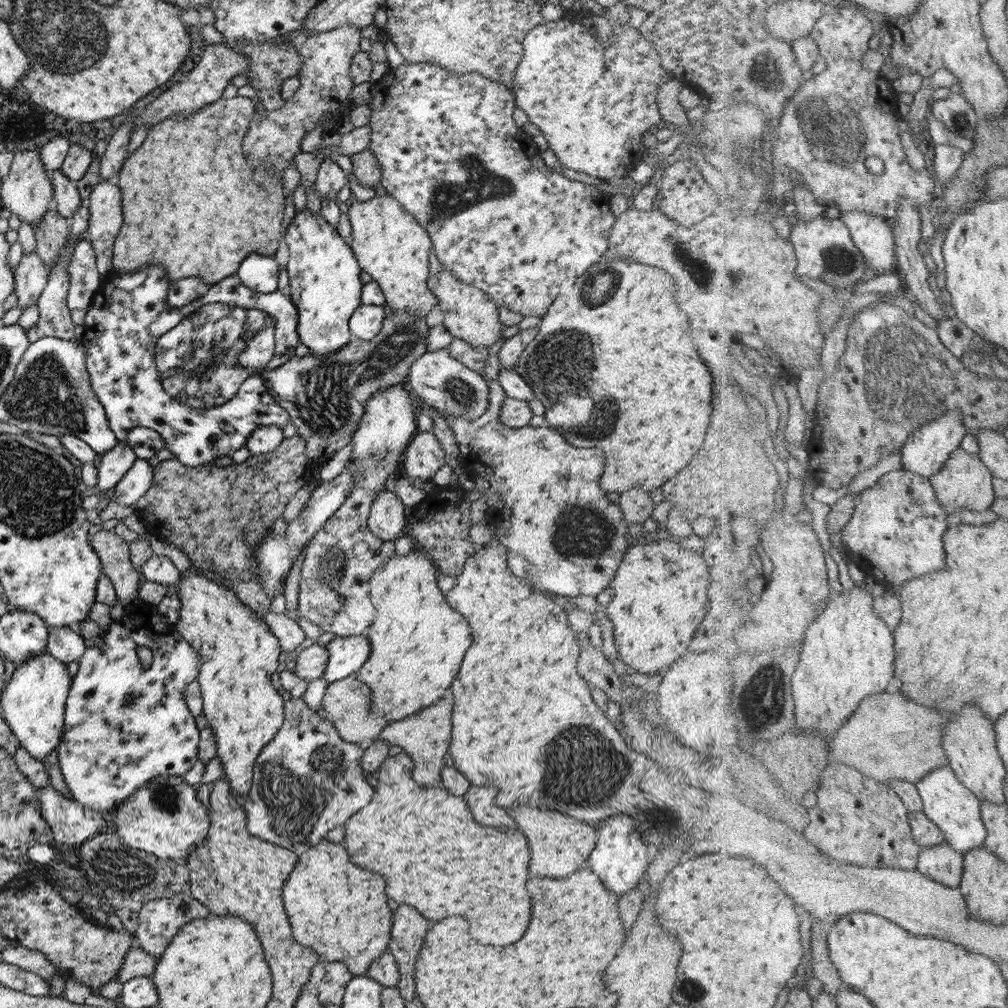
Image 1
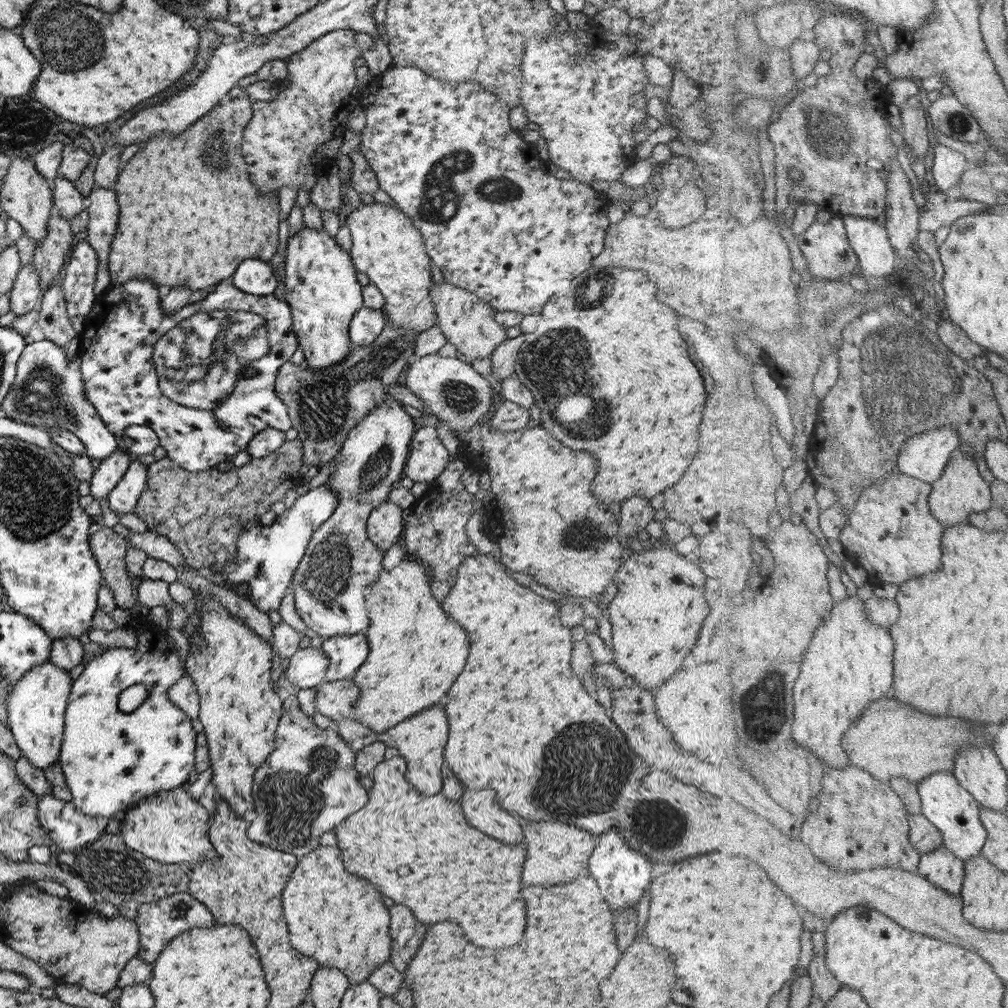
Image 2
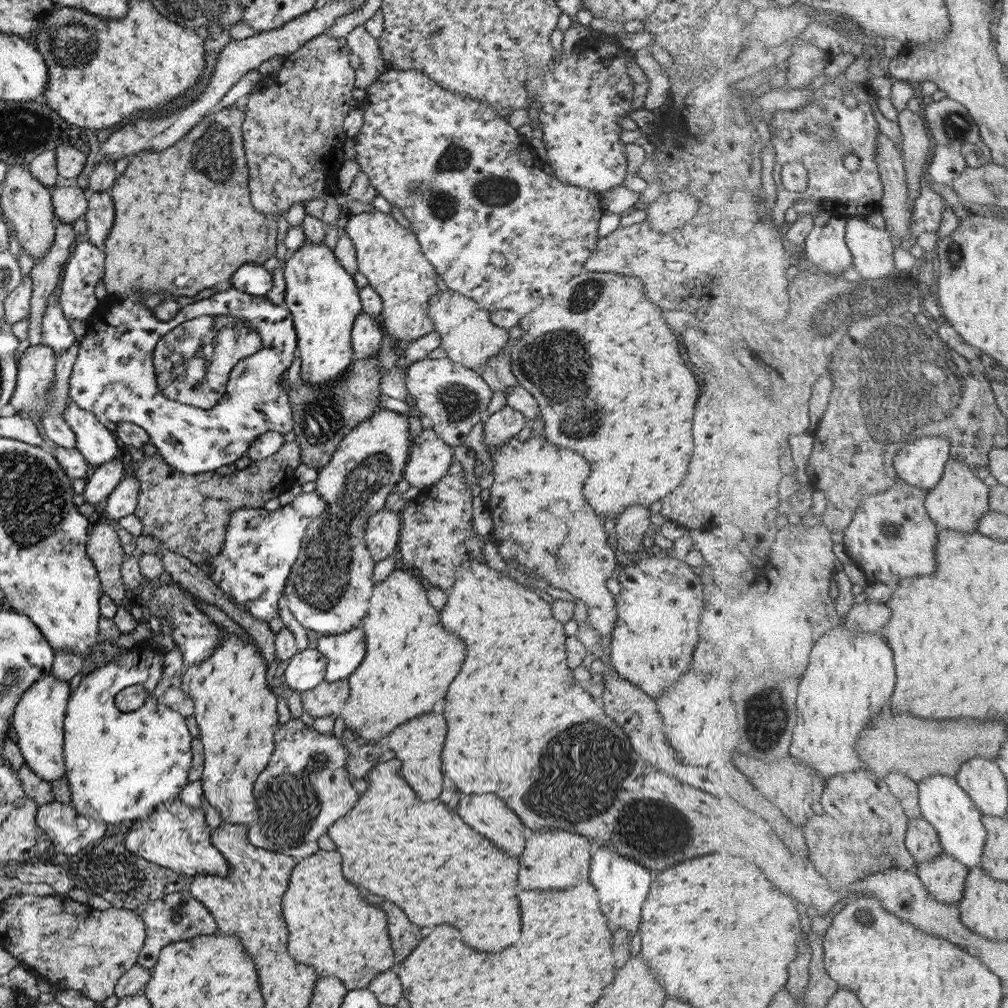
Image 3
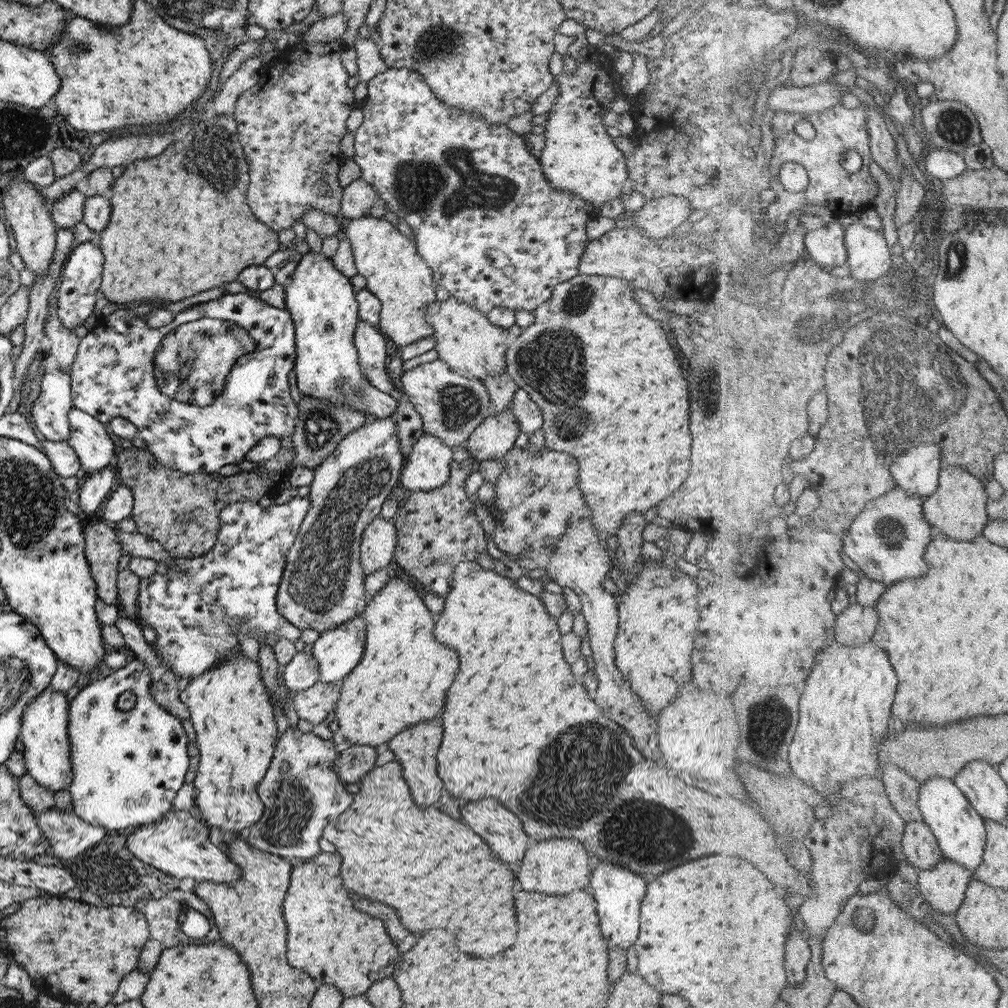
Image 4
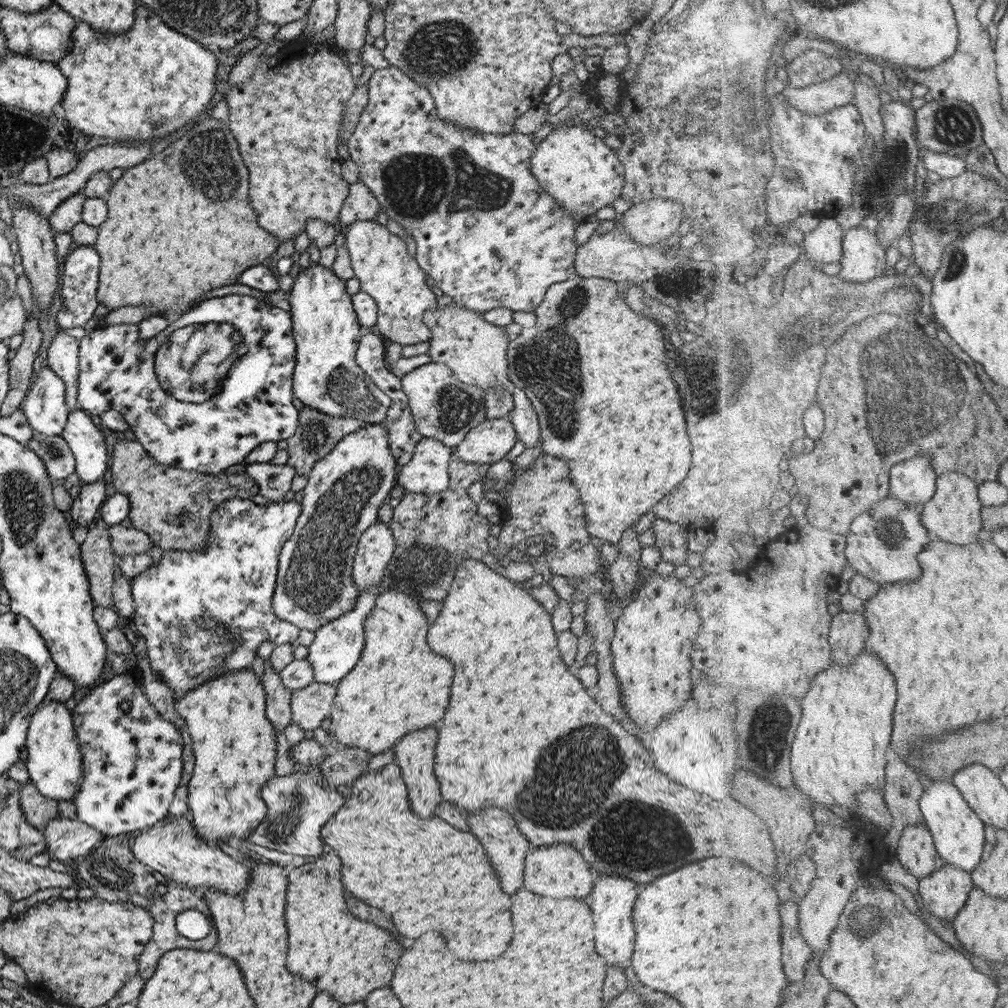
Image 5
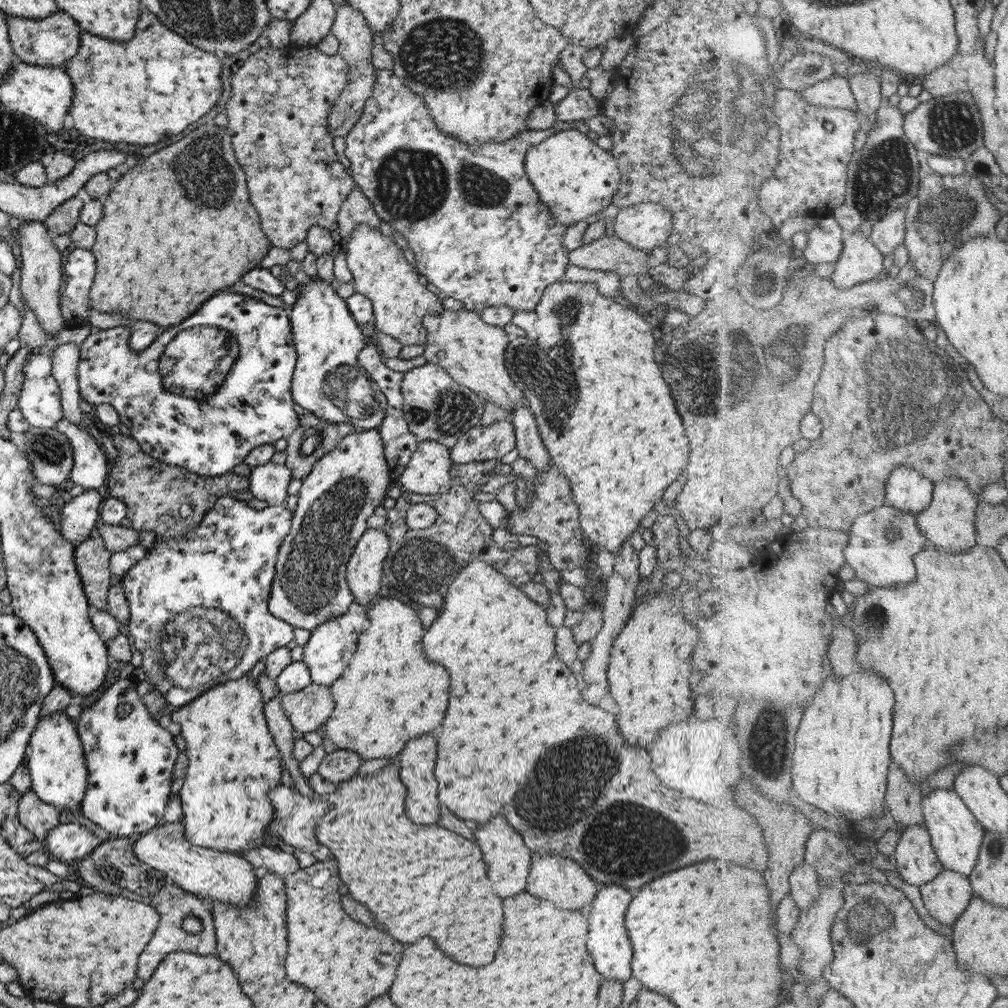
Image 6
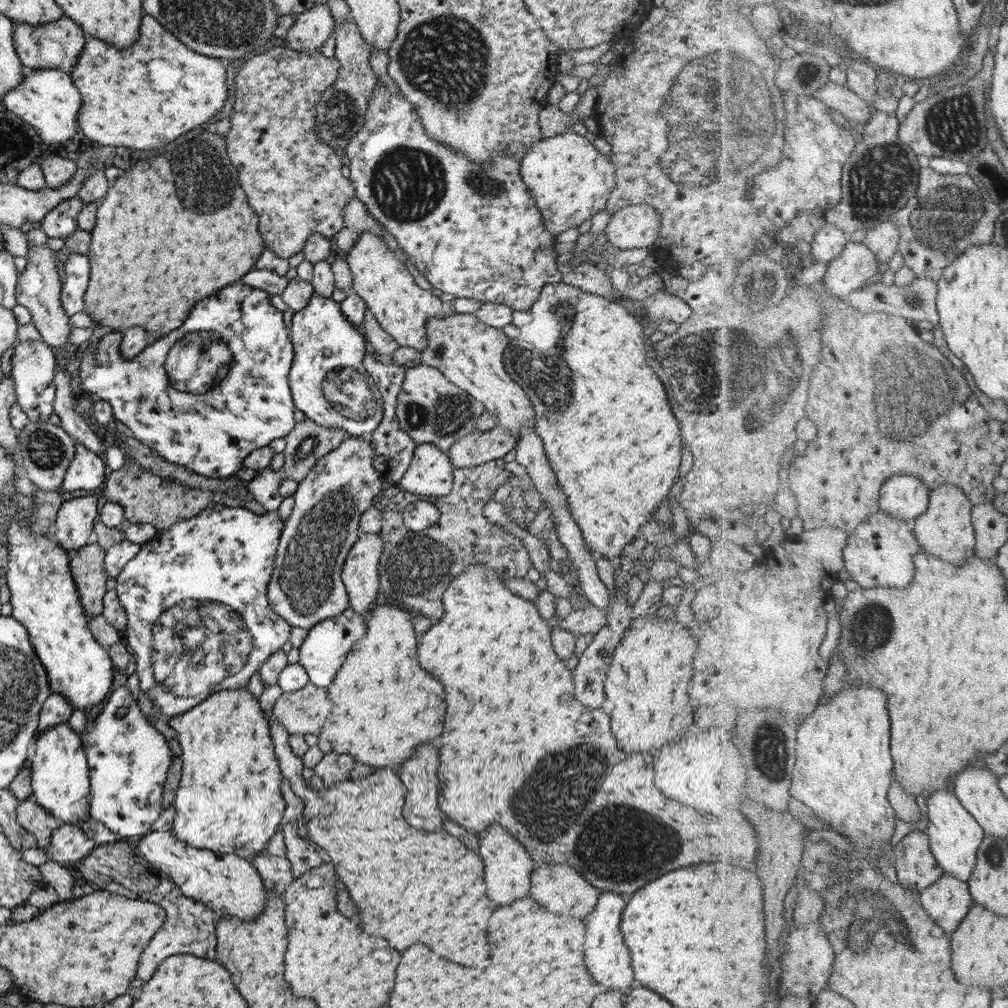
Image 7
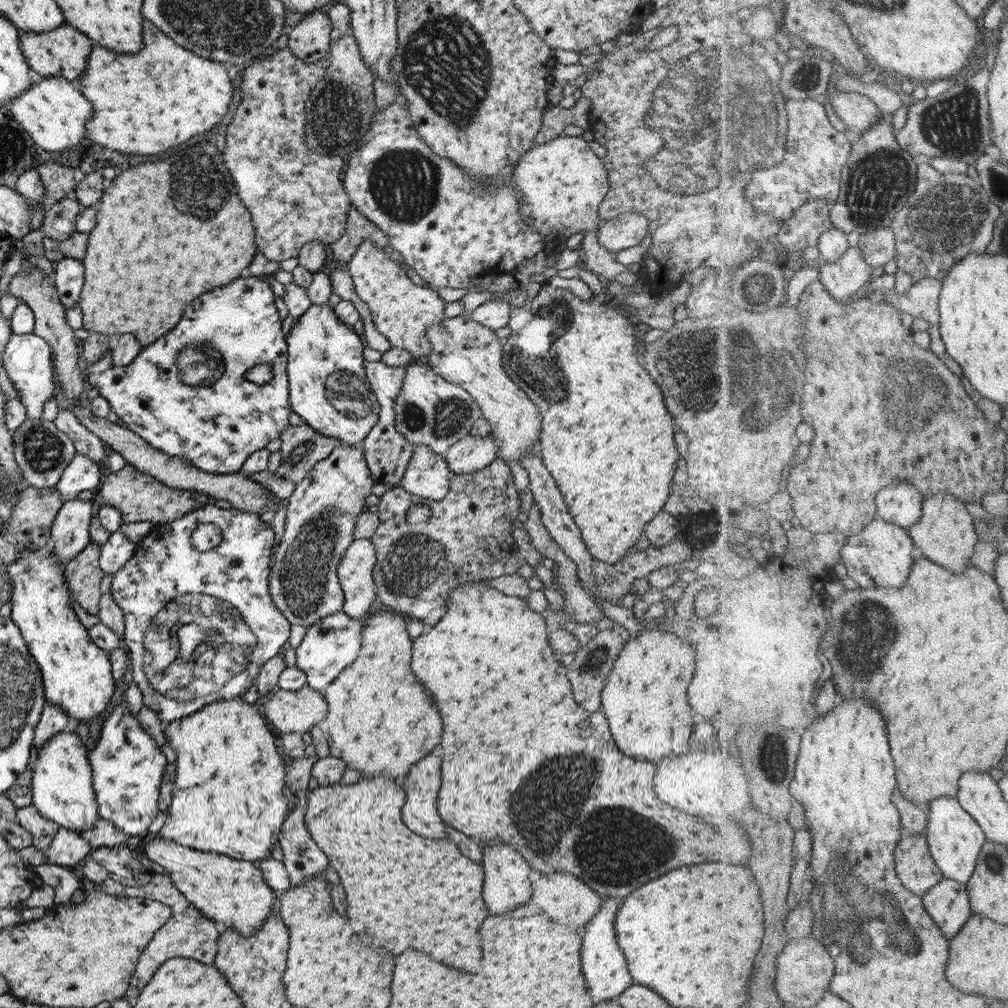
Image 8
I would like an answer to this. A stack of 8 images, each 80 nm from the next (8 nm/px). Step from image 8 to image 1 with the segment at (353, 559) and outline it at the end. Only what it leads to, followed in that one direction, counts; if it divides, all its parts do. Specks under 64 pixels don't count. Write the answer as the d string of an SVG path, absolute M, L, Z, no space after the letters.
M388 478L373 499L367 517L368 529L381 541L394 541L407 529L404 506L394 491L396 478Z

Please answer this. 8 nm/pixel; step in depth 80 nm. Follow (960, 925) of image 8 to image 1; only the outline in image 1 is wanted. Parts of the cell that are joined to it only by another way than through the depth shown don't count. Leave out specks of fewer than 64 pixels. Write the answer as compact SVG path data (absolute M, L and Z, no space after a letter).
M947 842L934 847L922 848L918 870L924 875L928 875L932 880L938 881L940 884L945 884L951 888L960 888L964 874L964 854L957 852L951 848Z

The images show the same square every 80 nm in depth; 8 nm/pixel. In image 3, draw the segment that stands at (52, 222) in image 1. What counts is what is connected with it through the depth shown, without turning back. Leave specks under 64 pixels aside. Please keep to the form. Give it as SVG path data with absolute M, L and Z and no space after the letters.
M53 218L53 242L46 248L45 254L34 262L30 273L32 295L28 318L29 345L39 343L41 334L41 317L47 306L47 296L55 290L55 286L62 276L62 268L68 259L69 248L73 244L75 233L72 225L55 222Z

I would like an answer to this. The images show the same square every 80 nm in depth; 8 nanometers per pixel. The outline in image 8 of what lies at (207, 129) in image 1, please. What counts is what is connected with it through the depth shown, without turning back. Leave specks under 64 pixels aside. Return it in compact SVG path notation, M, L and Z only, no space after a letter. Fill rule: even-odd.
M199 142L165 160L137 164L123 174L117 172L115 178L106 183L94 207L96 223L88 232L81 260L84 281L77 305L82 312L82 328L106 334L111 341L131 333L137 337L141 348L151 344L177 324L183 308L193 298L235 280L250 265L257 252L252 216L239 202L231 184L231 175L211 142ZM199 194L205 198L197 204L199 198L195 196ZM187 202L193 202L191 210ZM211 204L215 204L215 208ZM193 226L201 238L193 238Z

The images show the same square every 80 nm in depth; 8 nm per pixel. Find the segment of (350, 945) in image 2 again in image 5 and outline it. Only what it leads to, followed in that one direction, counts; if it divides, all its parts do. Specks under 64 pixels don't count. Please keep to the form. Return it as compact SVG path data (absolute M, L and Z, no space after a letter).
M321 854L310 863L289 871L286 878L284 920L287 954L284 962L287 972L303 976L313 988L331 995L340 1006L362 1001L367 994L383 988L385 984L390 986L389 980L399 960L401 946L385 930L349 914L343 898L343 886L339 882L339 858L335 854Z

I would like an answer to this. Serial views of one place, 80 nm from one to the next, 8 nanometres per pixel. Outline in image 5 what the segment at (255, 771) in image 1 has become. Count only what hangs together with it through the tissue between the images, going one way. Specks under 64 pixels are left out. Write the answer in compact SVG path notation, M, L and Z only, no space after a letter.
M301 739L288 748L288 756L306 771L292 772L287 776L273 775L260 788L259 796L267 806L265 818L246 838L246 842L256 844L267 850L275 850L285 854L317 858L323 854L320 841L320 830L323 824L343 806L341 793L334 791L322 775L320 766L324 761L326 751L324 746L315 739Z

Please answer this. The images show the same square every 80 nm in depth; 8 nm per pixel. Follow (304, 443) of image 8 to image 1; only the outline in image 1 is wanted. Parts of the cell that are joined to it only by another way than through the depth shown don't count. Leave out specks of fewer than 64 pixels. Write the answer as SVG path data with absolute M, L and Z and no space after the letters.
M387 312L379 332L369 340L350 338L349 342L338 351L325 355L307 353L302 357L291 357L271 371L261 371L258 375L269 388L273 401L285 411L295 427L298 436L305 442L305 456L314 464L330 458L336 450L343 448L351 441L351 436L358 427L365 411L367 400L383 388L404 383L411 363L426 351L426 338L430 327L425 317L404 313Z

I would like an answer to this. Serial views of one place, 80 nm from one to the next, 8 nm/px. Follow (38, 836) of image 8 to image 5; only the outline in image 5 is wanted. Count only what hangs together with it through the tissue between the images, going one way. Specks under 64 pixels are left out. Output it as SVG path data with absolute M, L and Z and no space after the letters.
M29 780L20 787L19 804L25 820L41 831L48 820L58 816L56 803L40 794L36 786Z

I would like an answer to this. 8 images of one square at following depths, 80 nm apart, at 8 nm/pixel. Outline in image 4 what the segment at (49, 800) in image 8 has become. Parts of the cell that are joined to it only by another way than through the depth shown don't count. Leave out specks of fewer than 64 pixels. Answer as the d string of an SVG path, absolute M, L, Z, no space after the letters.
M47 685L34 699L30 700L24 706L24 711L20 716L20 727L18 736L18 747L22 751L22 759L26 768L26 773L42 786L55 792L61 789L67 789L71 780L71 763L69 762L69 743L66 733L68 703L65 699L65 693L55 692Z

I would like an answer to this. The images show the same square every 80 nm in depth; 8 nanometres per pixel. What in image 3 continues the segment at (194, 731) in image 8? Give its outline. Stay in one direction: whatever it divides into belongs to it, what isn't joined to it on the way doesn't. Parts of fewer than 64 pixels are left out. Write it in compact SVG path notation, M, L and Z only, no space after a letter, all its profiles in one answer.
M225 629L215 652L200 663L184 667L181 675L182 689L191 697L199 738L203 749L203 768L200 776L202 796L219 812L220 820L229 824L249 826L260 816L260 808L253 798L253 783L265 768L274 749L274 732L277 730L277 699L265 683L266 662L255 642L241 639L235 632Z

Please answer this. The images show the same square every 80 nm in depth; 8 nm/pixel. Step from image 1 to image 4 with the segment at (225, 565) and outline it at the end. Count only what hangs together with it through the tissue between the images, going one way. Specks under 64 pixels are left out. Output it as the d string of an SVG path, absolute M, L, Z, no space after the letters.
M280 447L280 449L269 460L257 464L254 471L240 471L230 476L222 476L219 473L191 473L179 472L163 466L151 453L140 452L135 448L129 450L119 448L119 453L113 458L113 469L116 469L117 483L125 485L133 495L133 509L130 513L136 524L136 532L153 539L162 546L166 553L176 559L201 556L211 550L215 544L219 530L220 520L217 518L221 510L231 502L240 500L257 501L263 495L268 495L273 485L264 475L264 472L289 472L289 464L292 464L294 448Z

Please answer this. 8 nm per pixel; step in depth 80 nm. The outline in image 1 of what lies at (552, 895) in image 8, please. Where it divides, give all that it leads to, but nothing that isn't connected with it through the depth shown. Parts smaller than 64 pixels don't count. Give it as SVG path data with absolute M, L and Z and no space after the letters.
M513 804L507 812L525 835L529 860L529 874L537 878L559 878L567 876L581 867L581 862L588 861L589 854L596 843L596 834L593 825L574 819L565 813L542 809L534 804Z

